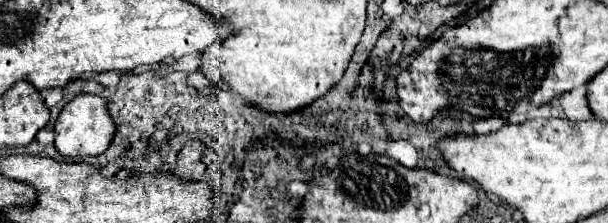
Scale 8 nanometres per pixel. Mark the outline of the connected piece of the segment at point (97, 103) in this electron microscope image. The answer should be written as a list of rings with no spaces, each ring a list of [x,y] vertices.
[[[79,94],[61,110],[55,126],[55,148],[67,158],[95,156],[107,150],[115,134],[115,122],[107,112],[107,102],[95,94]]]

